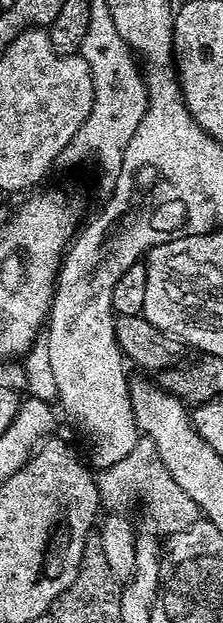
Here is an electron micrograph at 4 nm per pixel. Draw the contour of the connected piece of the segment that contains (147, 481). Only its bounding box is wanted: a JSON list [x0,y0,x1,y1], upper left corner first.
[97,437,201,537]

